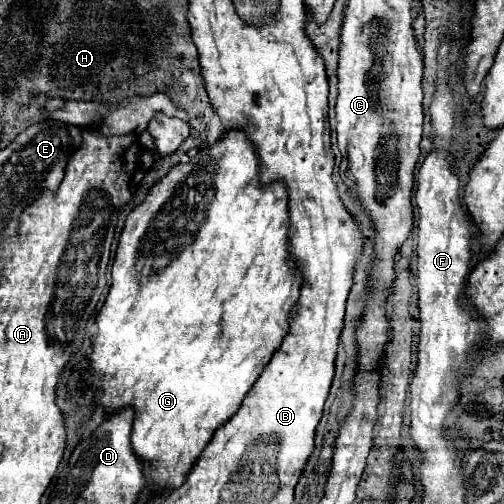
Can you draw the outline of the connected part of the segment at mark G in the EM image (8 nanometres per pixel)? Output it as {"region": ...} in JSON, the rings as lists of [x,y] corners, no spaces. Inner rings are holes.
{"region":[[[229,130],[225,132],[217,142],[207,144],[199,150],[199,154],[191,156],[189,162],[175,164],[159,182],[155,182],[145,200],[137,204],[121,230],[117,252],[113,258],[113,282],[111,290],[107,294],[107,300],[97,314],[97,338],[93,342],[93,354],[89,358],[89,370],[87,370],[87,382],[95,388],[95,404],[103,406],[109,412],[117,412],[125,406],[131,406],[135,410],[135,424],[131,434],[131,444],[137,456],[143,460],[149,460],[153,464],[153,472],[149,472],[149,492],[157,492],[163,488],[177,488],[183,484],[185,476],[189,474],[191,466],[195,464],[197,456],[203,452],[203,448],[209,444],[213,432],[229,420],[241,406],[241,400],[249,392],[249,388],[255,384],[259,374],[263,372],[265,364],[271,360],[275,350],[281,346],[285,334],[289,332],[289,314],[299,300],[303,274],[295,268],[295,258],[291,252],[287,252],[289,238],[289,196],[283,182],[277,184],[261,184],[259,180],[259,154],[255,146],[251,144],[249,136],[243,130]],[[147,236],[161,236],[161,244],[149,244],[145,250]]]}

